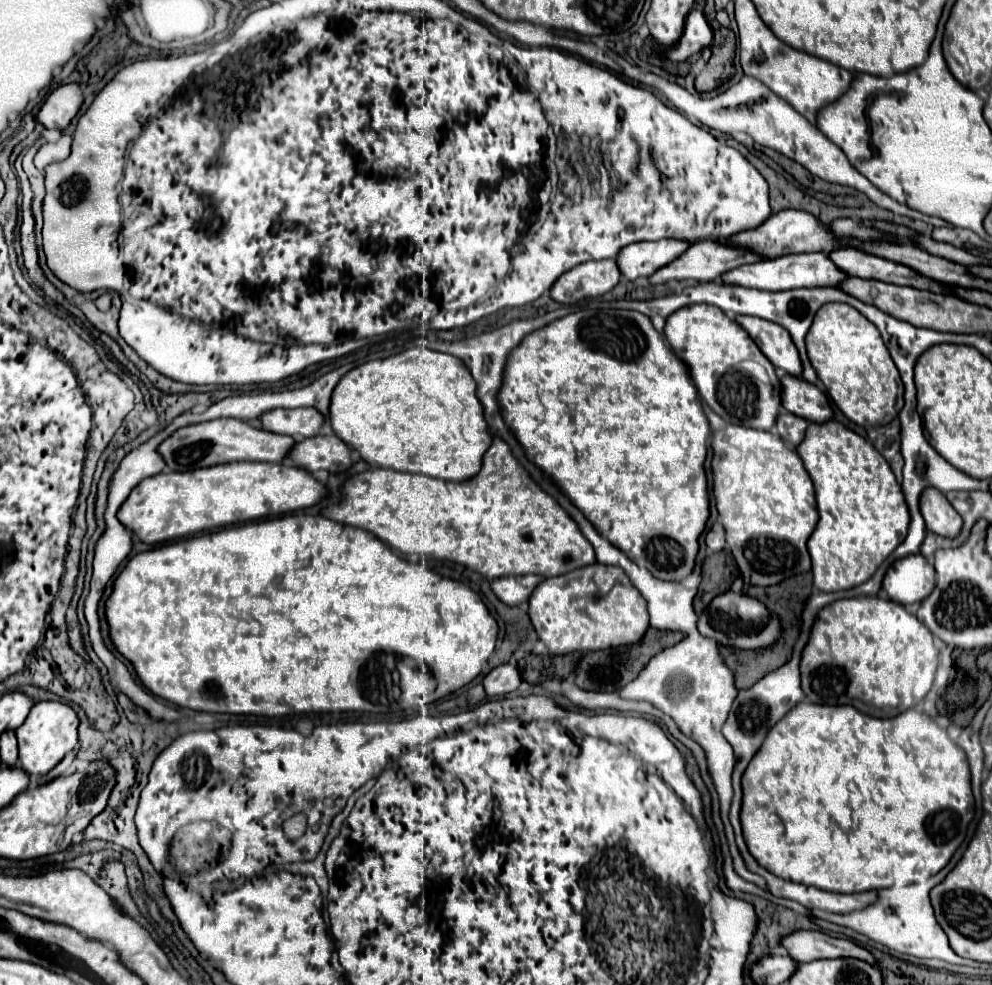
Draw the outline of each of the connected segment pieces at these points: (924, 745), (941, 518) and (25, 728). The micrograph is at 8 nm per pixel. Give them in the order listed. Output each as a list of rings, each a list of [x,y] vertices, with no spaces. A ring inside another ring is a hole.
[[[799,702],[793,710],[789,710],[767,734],[761,750],[749,762],[745,776],[743,776],[743,808],[741,808],[741,826],[743,836],[749,846],[749,852],[755,860],[767,868],[771,874],[799,882],[805,886],[815,886],[827,892],[867,892],[867,890],[881,890],[887,886],[909,884],[919,880],[919,876],[929,878],[935,876],[939,870],[947,866],[955,850],[967,836],[967,826],[973,820],[973,790],[971,790],[971,772],[965,752],[957,746],[959,735],[947,734],[945,728],[937,726],[935,718],[911,708],[895,718],[873,718],[855,710],[853,706],[821,706],[811,702]]]
[[[927,488],[923,492],[921,514],[925,518],[929,532],[935,532],[935,534],[945,536],[945,538],[959,536],[963,520],[939,490]]]
[[[53,700],[35,702],[27,720],[15,730],[19,740],[19,766],[29,774],[47,774],[77,746],[77,728],[79,718],[71,706]]]

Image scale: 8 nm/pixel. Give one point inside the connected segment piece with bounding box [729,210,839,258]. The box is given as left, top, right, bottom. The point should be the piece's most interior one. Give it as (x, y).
(790, 232)

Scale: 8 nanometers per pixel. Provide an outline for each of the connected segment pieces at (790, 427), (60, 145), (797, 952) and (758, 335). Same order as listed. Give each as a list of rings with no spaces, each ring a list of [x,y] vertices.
[[[783,412],[777,418],[777,432],[791,448],[797,448],[801,444],[801,440],[805,438],[807,426],[809,426],[807,420],[803,420],[791,412]]]
[[[63,134],[57,142],[43,144],[39,148],[39,152],[35,154],[35,166],[37,166],[37,170],[43,172],[45,166],[59,162],[59,160],[65,160],[69,154],[71,154],[71,136]]]
[[[811,930],[793,932],[781,944],[783,948],[787,948],[789,956],[795,958],[799,964],[825,958],[857,958],[867,960],[875,968],[879,964],[879,960],[869,950],[857,946],[847,938],[833,938],[825,932],[811,932]]]
[[[737,316],[737,322],[749,332],[749,336],[755,340],[755,344],[761,348],[761,352],[771,360],[775,368],[791,376],[801,376],[803,366],[799,352],[783,326],[755,316]]]

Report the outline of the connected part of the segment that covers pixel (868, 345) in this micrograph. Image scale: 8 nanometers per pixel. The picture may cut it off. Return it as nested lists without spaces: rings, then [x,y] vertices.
[[[825,304],[807,334],[807,354],[839,410],[859,426],[881,426],[903,408],[903,384],[879,330],[849,304]]]

